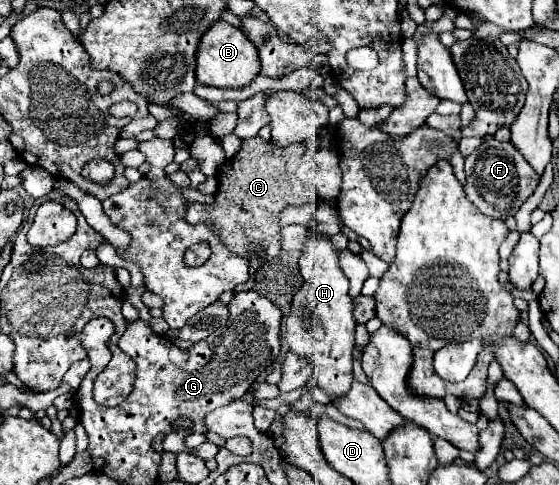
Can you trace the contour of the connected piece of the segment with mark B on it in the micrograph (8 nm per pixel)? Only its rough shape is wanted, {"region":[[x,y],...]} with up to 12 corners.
{"region":[[217,21],[197,51],[197,81],[247,87],[261,71],[243,31]]}

